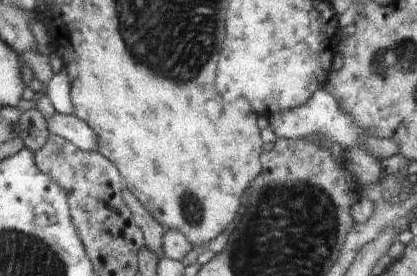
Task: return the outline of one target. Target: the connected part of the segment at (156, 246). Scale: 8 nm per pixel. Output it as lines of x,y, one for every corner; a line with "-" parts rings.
126,189
123,192
123,200
133,215
135,224
142,232
145,248
159,260
160,256
163,256
162,242
166,232
165,228
157,224
156,220
142,207
142,204
135,200
134,194

